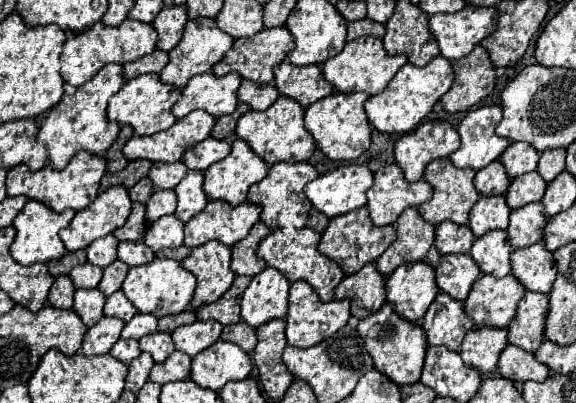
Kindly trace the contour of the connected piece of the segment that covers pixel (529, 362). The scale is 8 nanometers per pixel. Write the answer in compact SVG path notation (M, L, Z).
M508 344L500 354L498 370L504 378L518 382L526 382L526 380L542 382L550 376L550 368L546 368L546 364L538 362L532 352L526 352L514 344Z

